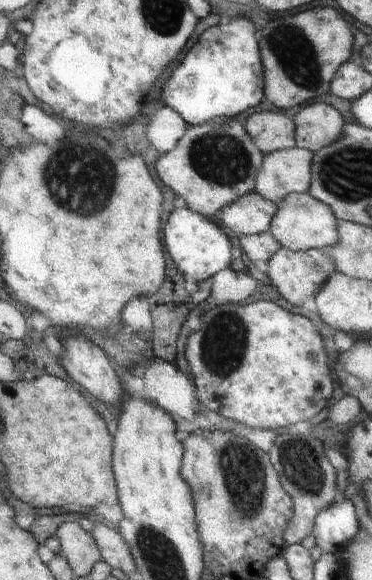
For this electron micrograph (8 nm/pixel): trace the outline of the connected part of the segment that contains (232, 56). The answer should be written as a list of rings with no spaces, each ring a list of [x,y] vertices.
[[[237,18],[227,26],[210,27],[199,36],[195,46],[187,52],[181,64],[171,72],[167,84],[161,90],[161,102],[165,107],[175,110],[188,125],[232,119],[233,116],[258,105],[265,98],[264,80],[261,46],[255,40],[255,26],[247,18]]]

